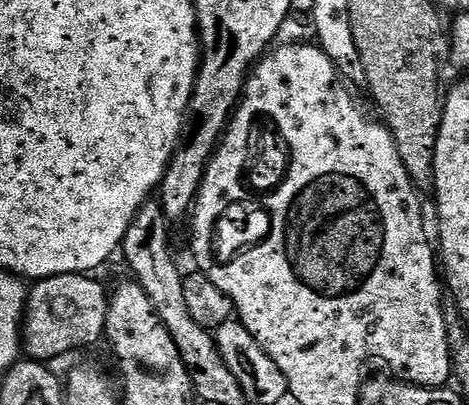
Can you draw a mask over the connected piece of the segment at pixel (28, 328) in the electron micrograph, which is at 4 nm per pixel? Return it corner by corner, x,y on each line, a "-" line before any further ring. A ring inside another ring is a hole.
63,274
62,276
50,276
49,278
41,278
35,283
36,287
31,287
24,311
24,321
22,323
22,350
31,361
43,362
45,364
52,364
55,358
64,358
71,350
84,350
87,346
92,346
96,341
105,337
104,329
106,328
106,316
108,315
108,299
110,297
109,291
104,291
104,286
100,282
95,282
95,277
86,274

